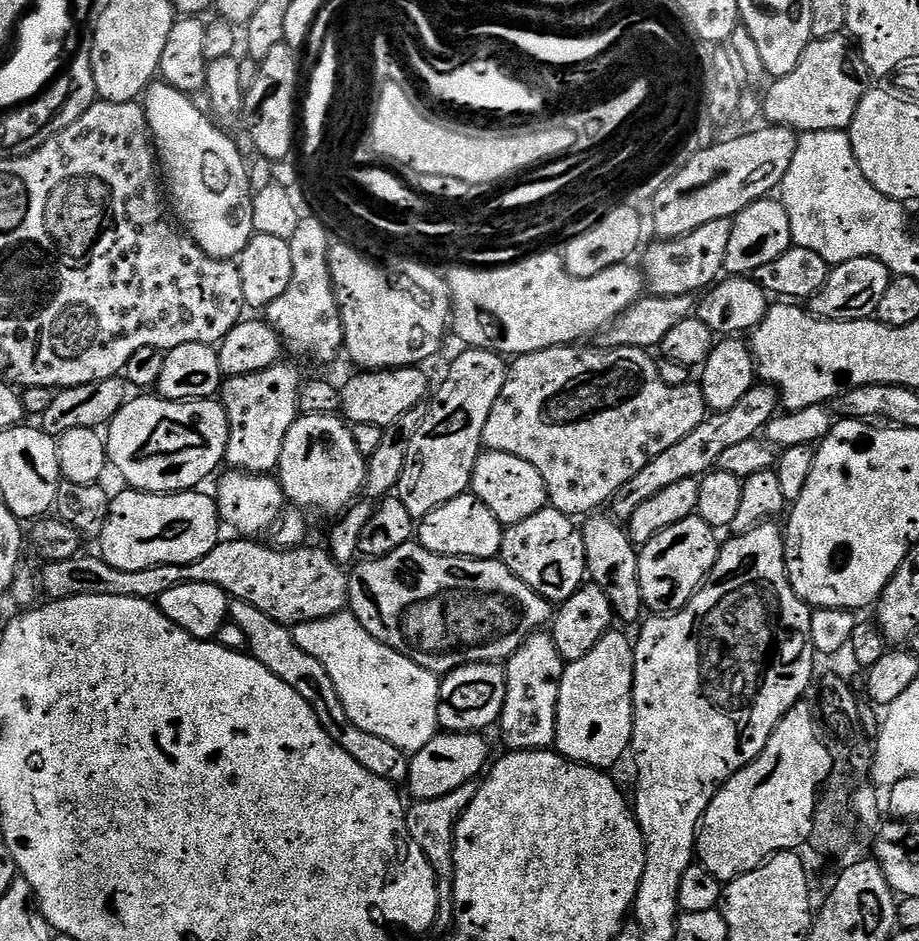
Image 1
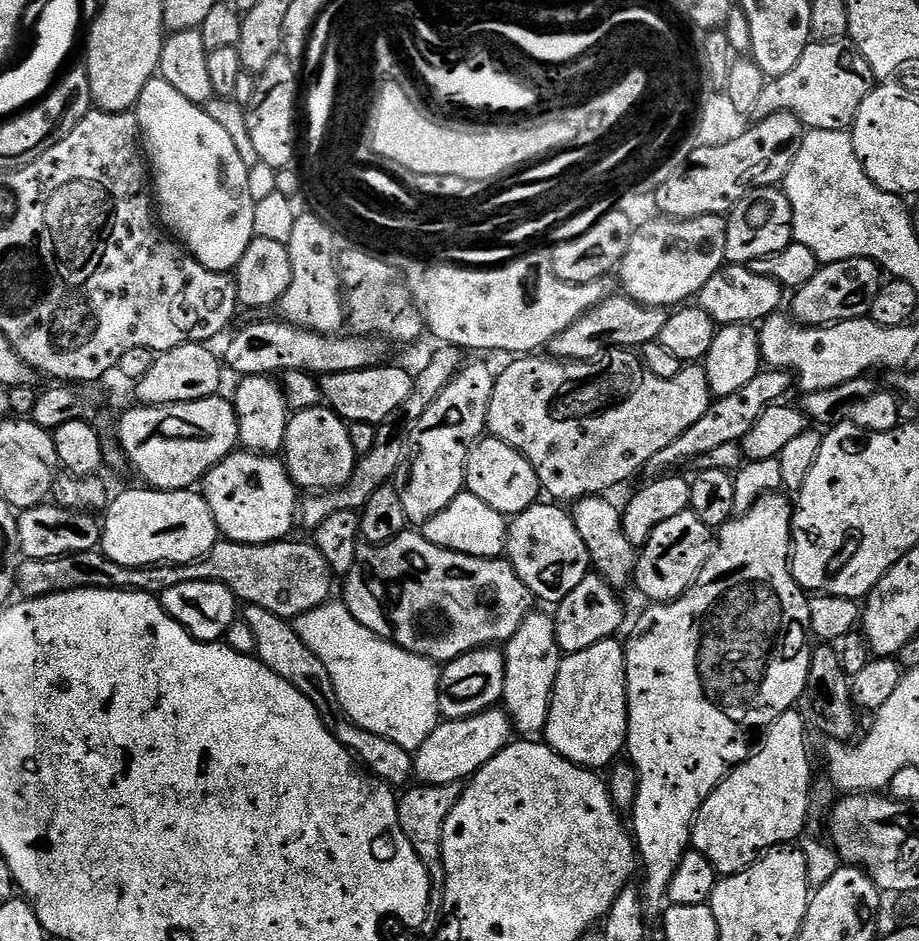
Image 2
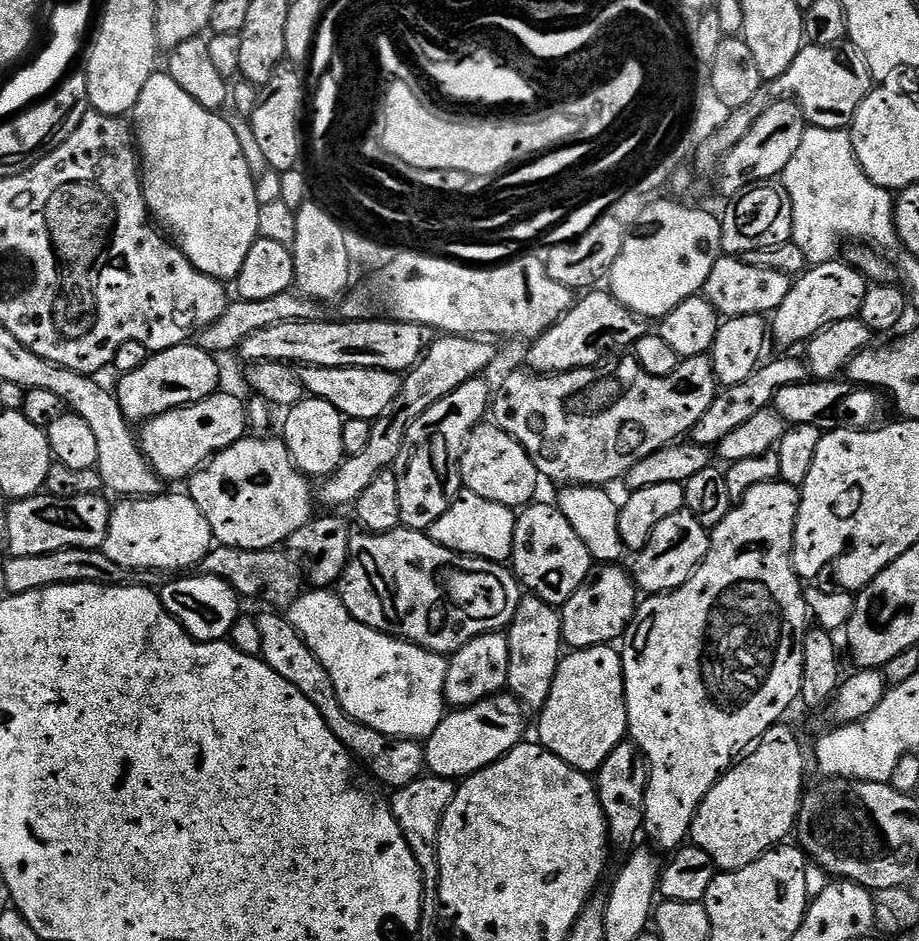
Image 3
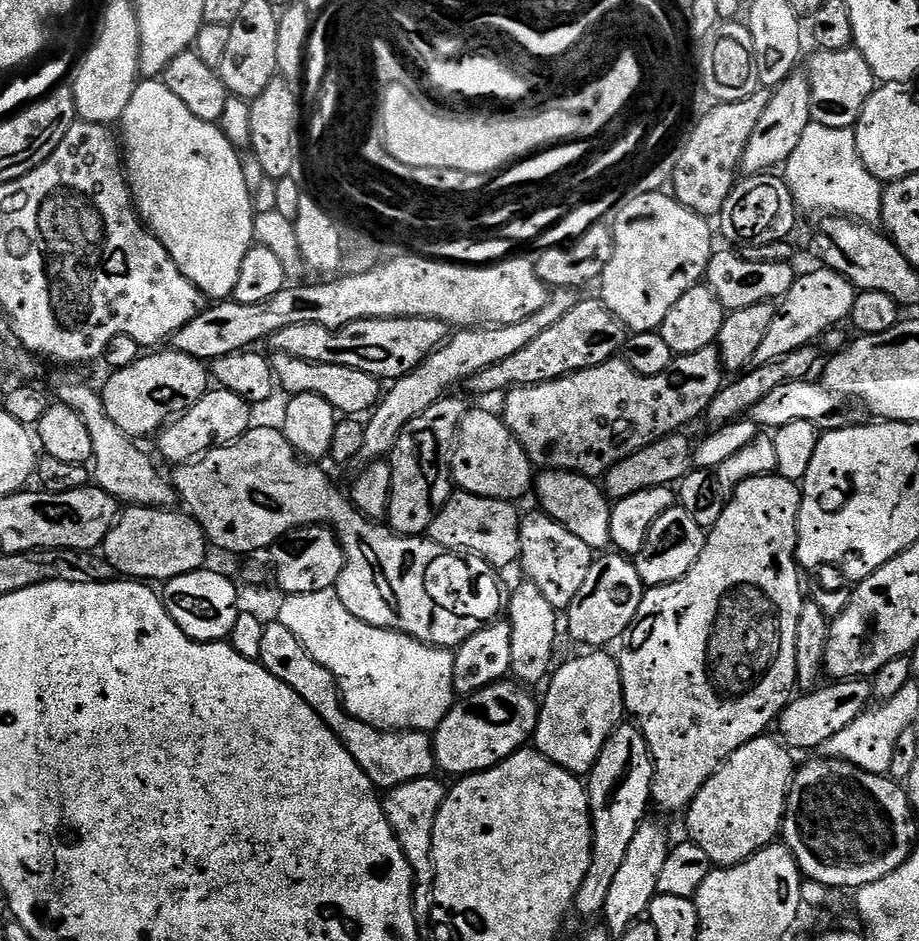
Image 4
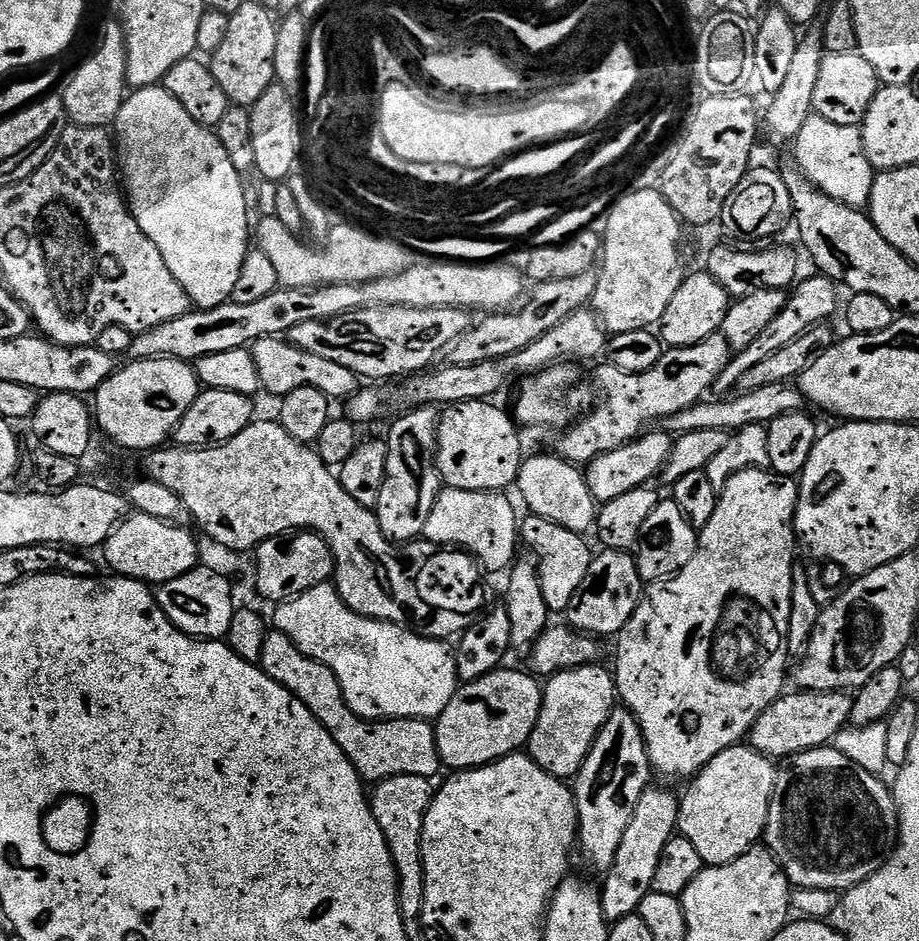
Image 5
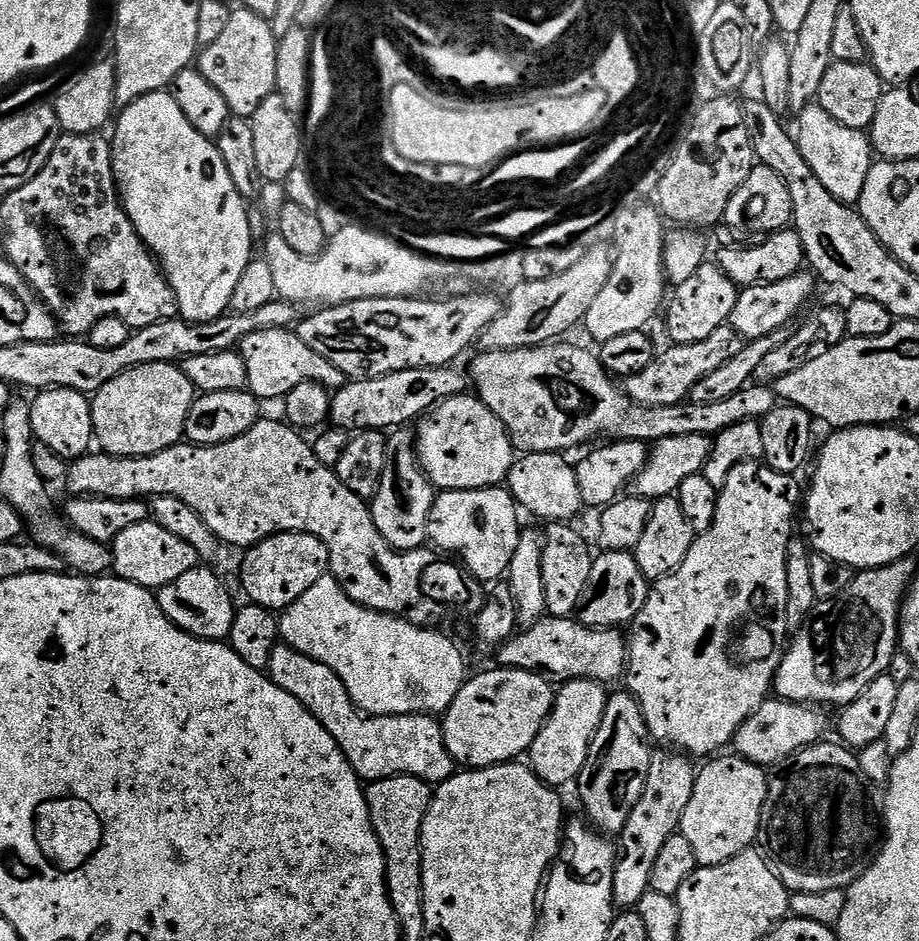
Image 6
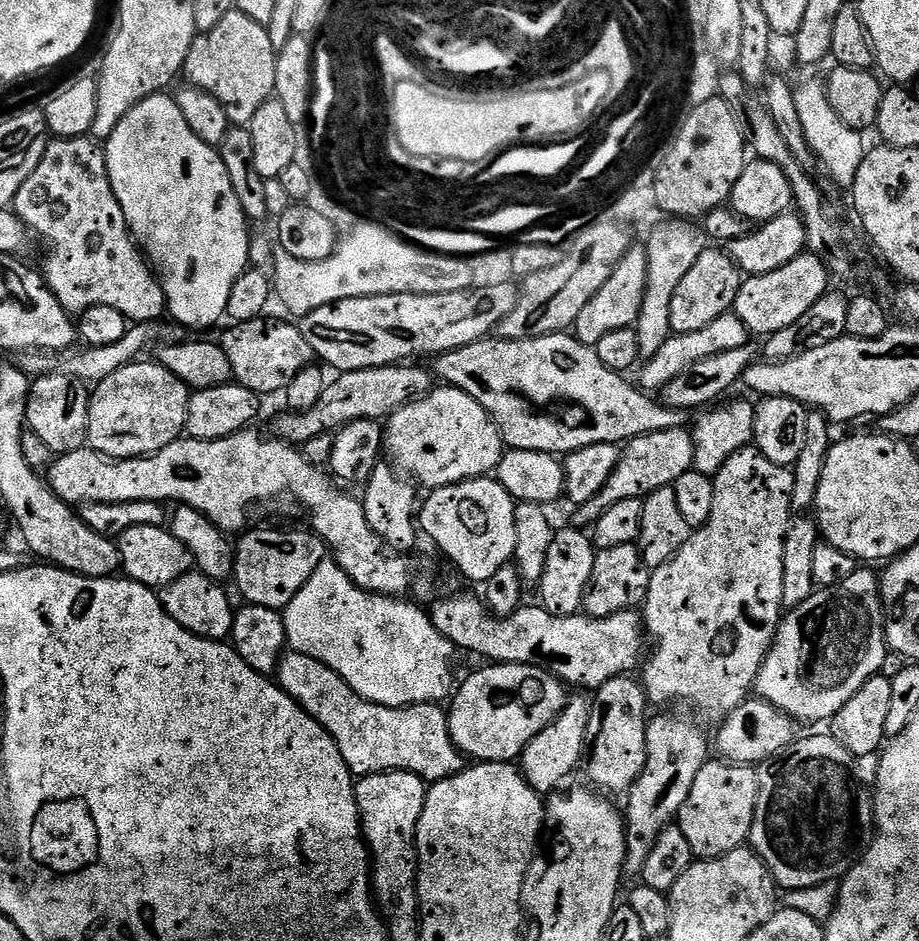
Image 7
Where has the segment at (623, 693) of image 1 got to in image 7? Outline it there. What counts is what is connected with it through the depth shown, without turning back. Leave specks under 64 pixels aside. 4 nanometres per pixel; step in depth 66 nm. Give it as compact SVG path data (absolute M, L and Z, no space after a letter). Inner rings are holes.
M573 695L568 703L564 705L564 710L538 738L534 738L526 746L526 750L520 756L518 767L524 773L524 781L531 786L534 791L541 794L552 794L556 788L576 767L581 767L586 756L586 745L588 744L588 723L592 705L586 699Z

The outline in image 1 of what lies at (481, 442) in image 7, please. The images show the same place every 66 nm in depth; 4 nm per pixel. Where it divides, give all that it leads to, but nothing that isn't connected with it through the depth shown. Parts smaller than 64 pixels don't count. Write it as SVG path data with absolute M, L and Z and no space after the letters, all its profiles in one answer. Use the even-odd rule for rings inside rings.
M481 451L472 470L471 495L491 510L501 525L517 524L530 514L538 514L549 503L548 487L530 462L505 452Z

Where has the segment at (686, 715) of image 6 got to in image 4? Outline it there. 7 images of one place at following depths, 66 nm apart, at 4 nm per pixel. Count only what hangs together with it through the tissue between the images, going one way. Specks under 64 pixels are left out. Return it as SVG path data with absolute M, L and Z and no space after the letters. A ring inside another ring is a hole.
M778 474L763 475L746 478L731 494L727 497L724 509L722 510L722 518L718 518L718 522L707 533L704 541L704 549L702 554L698 558L698 562L694 562L694 566L690 566L688 573L680 580L675 580L669 584L663 584L657 588L648 588L645 591L642 602L638 606L638 614L636 615L635 622L632 623L631 628L628 629L626 635L623 637L622 643L619 645L620 652L618 651L618 663L620 665L620 673L622 674L622 686L624 687L624 706L627 715L631 717L637 728L640 729L640 733L646 738L648 743L648 749L652 755L652 762L656 765L656 773L652 779L652 804L655 807L660 807L664 812L680 812L683 813L691 804L692 799L698 794L698 790L702 790L702 786L708 779L713 776L719 768L724 765L730 754L734 754L734 750L738 750L746 742L750 742L755 736L763 736L769 731L768 728L773 727L774 721L779 717L780 713L784 711L784 708L790 703L790 695L788 691L797 687L796 679L796 663L794 662L794 642L796 641L796 635L798 634L798 618L802 614L804 605L806 603L806 597L800 593L800 575L802 575L801 569L796 562L796 522L800 518L800 498L802 495L802 488L795 480L787 480L782 478Z

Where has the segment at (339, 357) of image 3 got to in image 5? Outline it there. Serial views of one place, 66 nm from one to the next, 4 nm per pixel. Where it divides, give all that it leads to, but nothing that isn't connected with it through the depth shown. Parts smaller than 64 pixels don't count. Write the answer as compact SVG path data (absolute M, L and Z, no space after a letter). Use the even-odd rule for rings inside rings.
M363 308L329 321L302 322L302 326L294 326L286 338L294 346L306 350L306 354L318 354L318 358L338 362L338 366L346 366L346 370L365 381L395 381L435 365L436 355L447 353L458 337L468 331L468 316L469 313L462 308Z

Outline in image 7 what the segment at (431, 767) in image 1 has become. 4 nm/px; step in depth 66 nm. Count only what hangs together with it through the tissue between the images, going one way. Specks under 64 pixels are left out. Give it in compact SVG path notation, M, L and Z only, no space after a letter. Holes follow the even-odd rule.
M494 664L480 668L455 689L448 713L452 742L476 762L502 764L519 761L526 746L564 710L570 696L557 676L525 664Z

